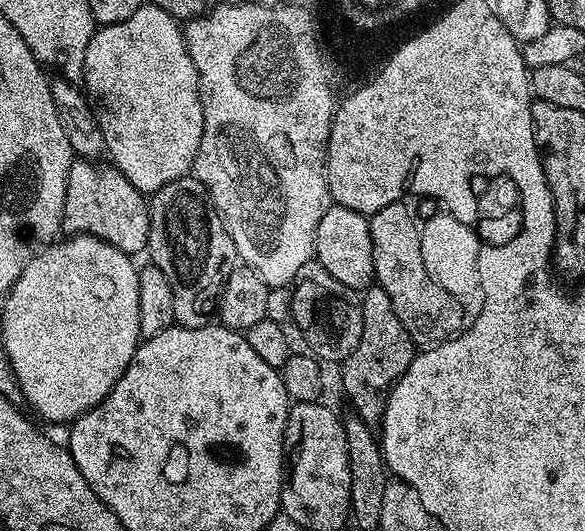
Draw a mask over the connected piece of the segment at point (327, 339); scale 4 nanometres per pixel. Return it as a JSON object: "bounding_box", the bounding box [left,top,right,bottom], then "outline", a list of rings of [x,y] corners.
{"bounding_box":[291,259,363,363],"outline":[[[312,259],[309,263],[305,263],[305,267],[301,267],[301,271],[297,271],[295,281],[298,284],[294,286],[294,289],[296,289],[295,298],[291,301],[291,317],[295,320],[295,325],[299,328],[304,343],[308,345],[304,346],[320,362],[335,361],[335,363],[342,363],[358,347],[361,339],[363,303],[360,294],[356,290],[345,287],[345,283],[337,283],[337,279],[333,279],[329,275],[329,271],[325,271],[325,267],[321,267],[318,259]]]}

